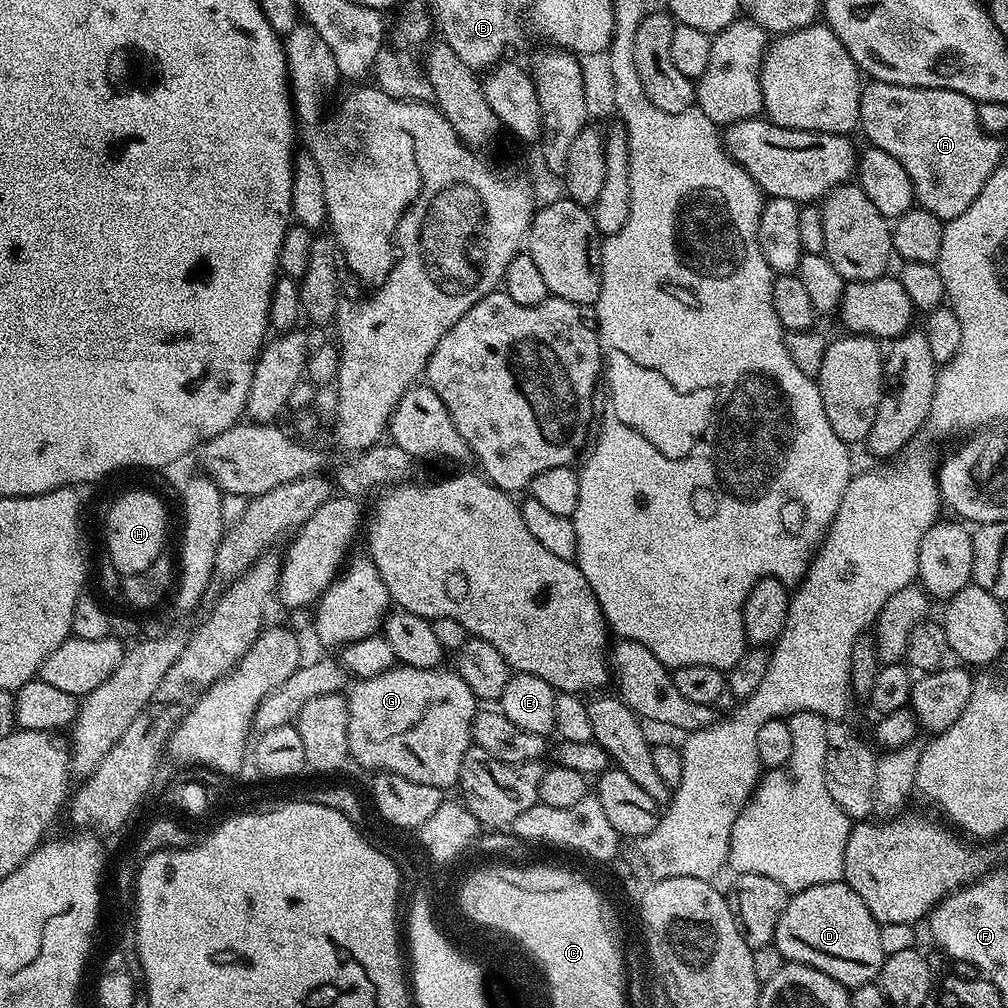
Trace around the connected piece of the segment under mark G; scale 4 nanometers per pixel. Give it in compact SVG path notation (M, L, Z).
M397 666L378 674L374 678L356 680L347 689L348 713L350 714L350 726L348 727L348 754L353 761L357 760L364 768L372 768L373 773L393 772L402 778L410 778L410 782L422 782L422 786L434 786L441 790L448 790L448 787L459 785L460 771L462 770L462 758L474 744L474 725L478 711L478 701L475 694L462 682L462 678L455 670L447 667L438 668L409 668L407 666Z

